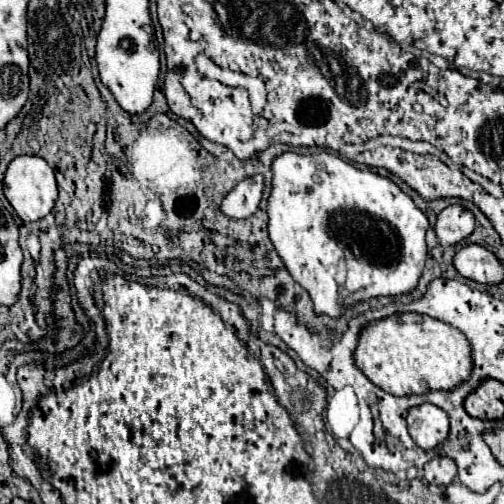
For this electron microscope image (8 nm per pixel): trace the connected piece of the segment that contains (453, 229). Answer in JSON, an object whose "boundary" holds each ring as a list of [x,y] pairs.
{"boundary":[[[449,205],[437,215],[435,233],[443,247],[451,247],[467,239],[473,233],[473,227],[475,227],[475,217],[471,211],[463,209],[461,205]]]}

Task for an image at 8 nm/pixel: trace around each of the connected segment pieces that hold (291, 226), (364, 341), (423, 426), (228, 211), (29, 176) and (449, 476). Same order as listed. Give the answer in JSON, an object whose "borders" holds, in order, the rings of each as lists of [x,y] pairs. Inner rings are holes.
{"borders":[[[[283,153],[281,157],[277,157],[273,161],[273,191],[271,191],[271,197],[269,197],[269,205],[267,205],[267,213],[269,213],[269,237],[279,253],[279,257],[283,259],[287,271],[291,273],[291,277],[303,287],[307,289],[307,293],[311,295],[311,301],[313,301],[313,311],[315,315],[329,315],[331,319],[337,319],[341,313],[339,313],[339,289],[343,287],[349,297],[347,299],[353,299],[353,303],[361,303],[361,301],[369,301],[373,297],[395,297],[395,295],[405,295],[405,293],[411,293],[417,283],[419,283],[419,277],[423,273],[423,267],[425,267],[425,261],[427,261],[427,245],[425,245],[425,231],[429,227],[429,221],[427,217],[417,209],[417,205],[411,201],[411,197],[407,197],[391,179],[385,179],[385,177],[379,177],[377,173],[371,173],[371,171],[361,171],[353,165],[349,165],[347,161],[343,161],[341,157],[337,155],[331,155],[331,153],[319,153],[319,155],[297,155],[297,153]],[[339,265],[345,267],[345,283],[339,285],[335,281],[335,275],[337,275],[337,269]]],[[[401,313],[371,323],[361,331],[355,361],[377,387],[397,397],[451,391],[467,381],[473,371],[467,337],[451,325],[419,313]]],[[[423,403],[419,407],[409,409],[407,423],[411,439],[425,451],[431,451],[441,445],[449,433],[447,413],[431,403]]],[[[253,175],[249,179],[243,179],[221,203],[221,211],[231,219],[247,219],[253,215],[259,207],[261,195],[263,195],[265,179],[263,175]]],[[[19,155],[15,157],[7,171],[5,171],[5,183],[3,183],[3,191],[7,201],[11,203],[11,207],[17,211],[17,215],[23,221],[39,221],[41,217],[49,215],[51,209],[55,207],[55,199],[57,199],[57,181],[55,181],[55,173],[49,167],[49,163],[37,155]]],[[[449,457],[433,459],[423,469],[423,479],[429,485],[437,485],[441,489],[445,489],[447,485],[451,485],[455,481],[455,477],[457,477],[457,465]]]]}

